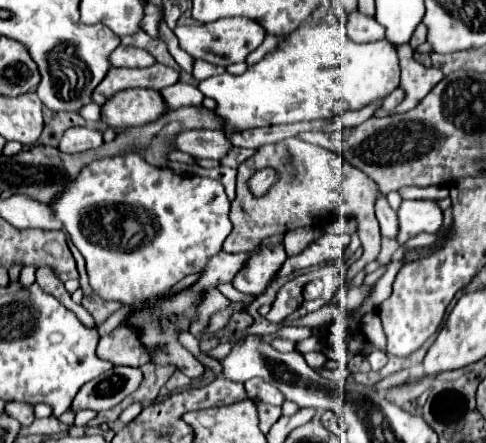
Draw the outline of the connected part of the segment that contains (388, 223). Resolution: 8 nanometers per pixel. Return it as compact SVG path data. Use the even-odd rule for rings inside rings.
M380 194L380 198L378 198L378 202L376 202L376 218L378 218L378 222L380 222L382 236L386 236L386 238L396 238L398 218L396 218L396 212L388 206L386 196L382 196L382 194Z

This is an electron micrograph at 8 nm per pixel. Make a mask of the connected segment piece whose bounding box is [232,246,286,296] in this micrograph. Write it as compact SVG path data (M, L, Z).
M276 246L276 248L262 248L260 254L254 254L248 264L244 266L244 270L240 270L234 278L234 288L242 294L250 294L250 296L262 296L266 292L266 288L272 284L276 270L280 270L280 266L284 264L286 252L284 248Z

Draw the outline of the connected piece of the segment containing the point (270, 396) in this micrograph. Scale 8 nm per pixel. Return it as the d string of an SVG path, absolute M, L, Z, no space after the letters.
M252 378L252 380L244 382L244 386L246 386L246 392L248 392L248 398L254 400L254 402L268 402L268 404L274 404L274 406L282 406L284 400L286 400L276 386L268 384L262 378Z

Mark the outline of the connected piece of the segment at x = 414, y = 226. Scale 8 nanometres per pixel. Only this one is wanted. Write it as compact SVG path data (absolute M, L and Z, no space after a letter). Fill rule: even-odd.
M404 200L398 210L398 218L400 218L398 244L402 246L420 232L436 234L442 226L444 214L436 200Z

